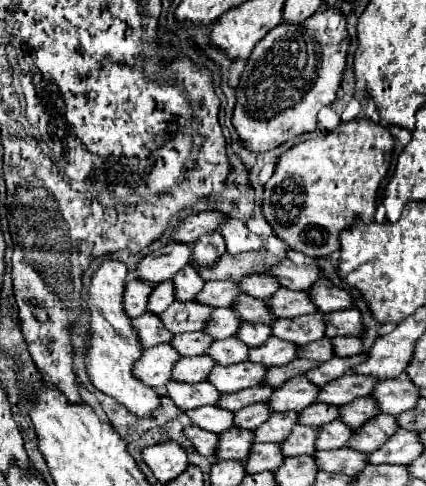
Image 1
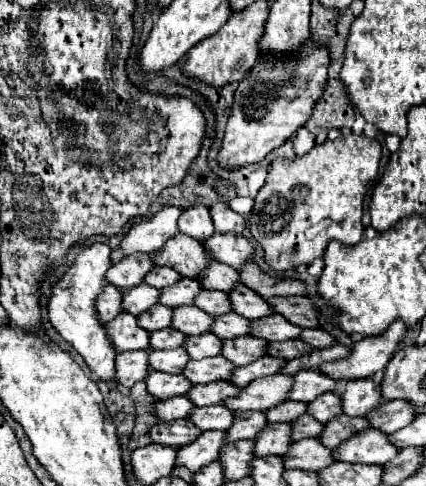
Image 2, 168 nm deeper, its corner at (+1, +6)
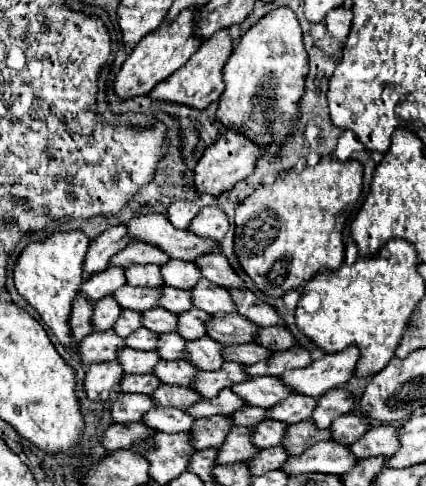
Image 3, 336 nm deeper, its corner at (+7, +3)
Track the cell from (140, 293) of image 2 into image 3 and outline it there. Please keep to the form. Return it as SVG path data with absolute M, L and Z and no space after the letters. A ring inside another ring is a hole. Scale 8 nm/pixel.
M106 296L104 300L96 300L96 312L92 314L92 322L96 324L96 330L112 328L120 314L122 306L114 300L114 296Z

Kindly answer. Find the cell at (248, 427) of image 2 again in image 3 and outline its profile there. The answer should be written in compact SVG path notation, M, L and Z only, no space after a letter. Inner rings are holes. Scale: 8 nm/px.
M210 416L196 420L196 428L192 430L192 434L196 436L196 450L204 450L210 446L220 448L232 426L234 422L230 416Z

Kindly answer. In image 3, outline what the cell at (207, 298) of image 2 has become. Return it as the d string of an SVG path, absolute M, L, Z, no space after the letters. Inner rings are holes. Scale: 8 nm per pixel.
M164 286L164 300L160 300L160 306L168 308L170 312L176 312L176 314L188 312L190 308L194 308L194 304L192 304L192 292Z

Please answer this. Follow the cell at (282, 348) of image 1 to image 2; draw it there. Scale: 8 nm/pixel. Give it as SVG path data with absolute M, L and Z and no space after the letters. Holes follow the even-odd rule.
M242 335L222 343L222 357L226 357L236 367L248 365L264 355L266 355L266 341L252 335Z

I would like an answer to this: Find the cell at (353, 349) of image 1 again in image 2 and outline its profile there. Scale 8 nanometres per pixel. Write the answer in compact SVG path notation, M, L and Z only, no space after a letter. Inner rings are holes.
M304 329L298 339L308 341L308 345L314 347L314 349L324 349L324 347L330 347L330 345L336 343L336 341L334 341L326 331L322 331L322 329Z

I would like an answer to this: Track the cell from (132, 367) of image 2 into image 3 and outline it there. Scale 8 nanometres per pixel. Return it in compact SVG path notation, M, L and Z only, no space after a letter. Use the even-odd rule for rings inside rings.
M118 360L90 364L86 370L86 392L90 400L108 400L110 394L120 386L124 370Z

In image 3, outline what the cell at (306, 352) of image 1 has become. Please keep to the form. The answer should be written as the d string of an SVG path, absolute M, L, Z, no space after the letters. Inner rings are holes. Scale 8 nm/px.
M250 342L250 344L242 344L236 348L224 348L224 360L232 360L232 362L240 362L240 364L254 364L260 360L270 360L274 356L272 350Z

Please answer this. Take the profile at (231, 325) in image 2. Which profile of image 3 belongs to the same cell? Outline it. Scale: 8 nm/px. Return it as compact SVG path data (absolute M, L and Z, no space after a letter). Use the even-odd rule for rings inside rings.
M192 308L192 312L182 312L180 314L180 328L178 332L182 336L186 336L186 340L198 340L198 338L204 338L206 336L206 322L210 320L212 316L198 310L198 308Z

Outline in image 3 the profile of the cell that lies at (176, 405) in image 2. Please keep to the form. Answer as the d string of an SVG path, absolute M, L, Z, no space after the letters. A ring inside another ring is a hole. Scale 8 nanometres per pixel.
M122 394L112 404L112 418L114 422L140 422L148 410L156 408L156 402L150 396L140 394Z

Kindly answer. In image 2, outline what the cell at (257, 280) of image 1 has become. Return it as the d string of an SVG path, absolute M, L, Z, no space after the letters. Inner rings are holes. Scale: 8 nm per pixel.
M210 261L210 265L202 271L202 277L194 277L196 281L202 281L206 289L218 289L218 291L232 291L238 283L238 271L222 265L220 261Z

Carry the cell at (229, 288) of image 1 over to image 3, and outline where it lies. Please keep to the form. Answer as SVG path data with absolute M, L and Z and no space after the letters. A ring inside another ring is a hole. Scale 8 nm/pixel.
M126 284L124 288L120 288L120 292L114 292L112 296L118 300L118 304L122 304L122 308L146 312L158 306L162 298L162 286L160 288L134 288Z

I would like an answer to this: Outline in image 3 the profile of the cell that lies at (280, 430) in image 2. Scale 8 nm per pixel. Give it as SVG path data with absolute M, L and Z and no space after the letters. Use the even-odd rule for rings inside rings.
M236 426L228 434L228 440L220 446L216 464L232 464L232 462L246 462L260 452L258 446L252 442L252 428Z

